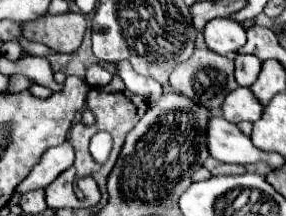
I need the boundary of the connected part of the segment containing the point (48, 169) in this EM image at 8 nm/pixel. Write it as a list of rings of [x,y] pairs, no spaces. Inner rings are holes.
[[[69,139],[63,145],[47,149],[47,153],[33,167],[27,181],[23,181],[17,187],[17,191],[27,193],[27,191],[33,191],[33,189],[45,189],[59,173],[63,173],[65,169],[69,169],[73,165],[73,159],[75,159],[75,149],[73,149]]]

